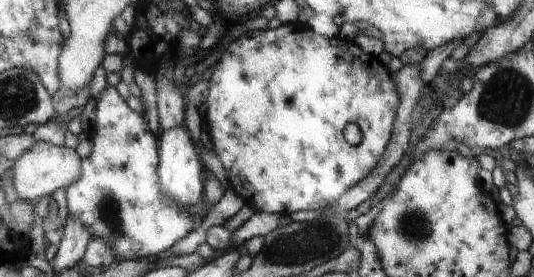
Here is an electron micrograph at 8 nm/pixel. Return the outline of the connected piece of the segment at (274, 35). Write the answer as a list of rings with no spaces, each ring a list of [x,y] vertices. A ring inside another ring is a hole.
[[[302,20],[295,22],[295,24],[281,25],[276,29],[257,30],[253,36],[248,36],[245,33],[231,42],[227,50],[223,51],[217,64],[219,66],[213,66],[215,72],[210,78],[209,92],[205,92],[206,96],[203,99],[204,103],[207,103],[207,117],[203,123],[209,129],[214,152],[228,174],[230,180],[227,185],[228,188],[233,189],[234,193],[244,200],[244,204],[249,204],[255,208],[256,212],[279,213],[284,216],[290,215],[291,212],[299,212],[299,210],[324,210],[331,205],[333,206],[343,192],[363,180],[377,166],[387,143],[391,140],[393,122],[395,122],[397,105],[399,104],[398,90],[395,83],[391,82],[389,72],[379,62],[379,58],[363,51],[353,40],[318,35],[306,21]],[[350,122],[357,124],[361,129],[362,140],[358,145],[351,145],[343,137],[343,129]]]

